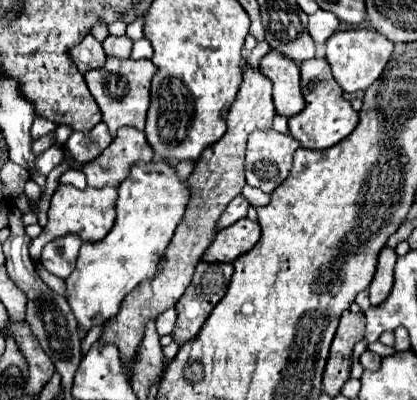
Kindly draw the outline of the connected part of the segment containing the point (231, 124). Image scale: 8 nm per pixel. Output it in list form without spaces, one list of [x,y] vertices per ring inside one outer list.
[[[245,68],[239,96],[235,100],[235,106],[231,106],[231,110],[227,114],[227,132],[223,134],[223,138],[219,142],[215,142],[215,146],[209,146],[201,154],[193,174],[187,178],[189,186],[191,186],[191,200],[187,204],[181,224],[175,230],[173,240],[169,242],[167,250],[163,252],[163,258],[157,266],[155,278],[145,284],[141,282],[139,290],[133,290],[131,294],[127,294],[119,314],[115,318],[111,318],[109,322],[105,322],[101,340],[113,342],[119,348],[121,356],[127,362],[129,374],[131,374],[131,366],[133,366],[133,358],[135,358],[135,350],[137,350],[135,346],[139,346],[139,342],[143,338],[145,324],[151,318],[157,318],[161,312],[173,308],[177,304],[177,300],[183,296],[185,288],[191,282],[195,266],[199,264],[203,252],[215,238],[215,224],[217,224],[219,216],[223,214],[227,204],[235,196],[241,194],[241,190],[245,186],[243,162],[245,162],[245,146],[247,146],[249,134],[253,130],[271,128],[273,116],[275,116],[275,106],[273,106],[273,98],[271,98],[271,82],[263,74],[259,74],[257,68]]]

